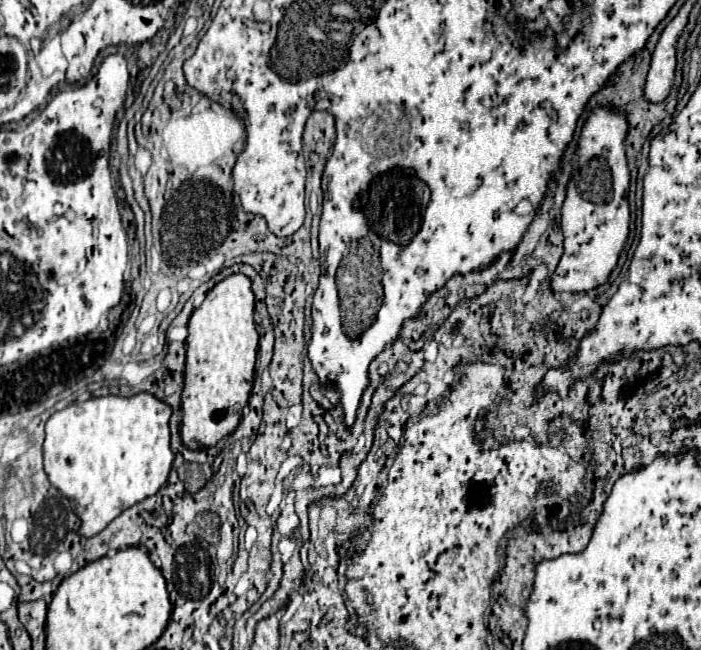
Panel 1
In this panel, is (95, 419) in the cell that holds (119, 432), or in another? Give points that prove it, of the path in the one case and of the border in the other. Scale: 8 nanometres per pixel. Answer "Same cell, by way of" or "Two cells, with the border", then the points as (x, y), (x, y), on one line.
Same cell, by way of (104, 435)

